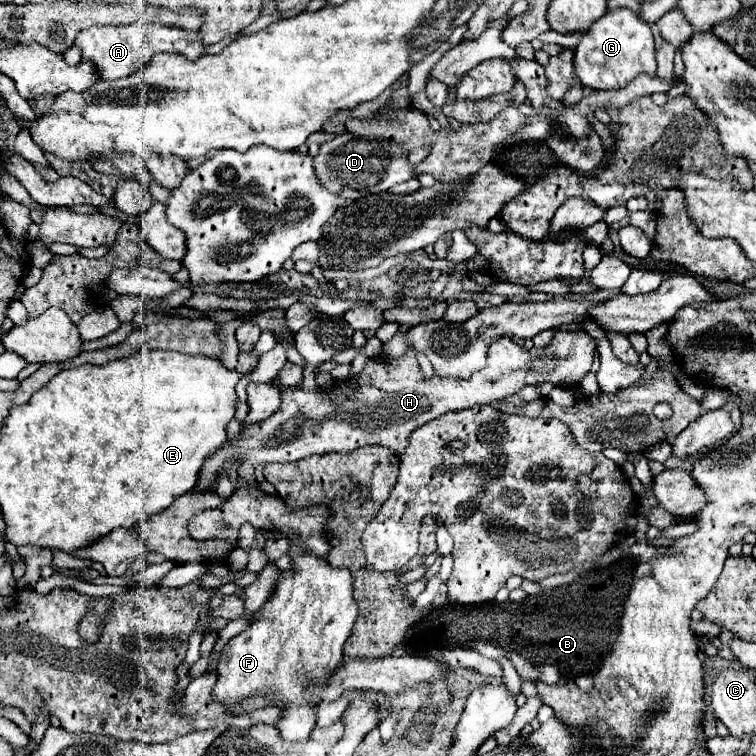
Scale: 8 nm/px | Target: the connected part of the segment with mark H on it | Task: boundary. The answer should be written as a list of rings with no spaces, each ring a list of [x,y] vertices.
[[[567,332],[555,334],[553,342],[545,348],[525,350],[511,338],[499,338],[497,362],[475,372],[471,378],[423,378],[415,352],[405,352],[401,358],[375,362],[371,360],[365,370],[351,378],[355,386],[355,398],[345,398],[335,406],[333,398],[321,390],[303,392],[301,388],[285,388],[281,392],[279,410],[259,424],[243,426],[237,438],[227,440],[217,452],[209,454],[201,466],[199,480],[193,492],[213,490],[213,480],[219,472],[227,470],[233,462],[241,466],[265,466],[269,462],[297,462],[307,456],[327,454],[327,452],[351,452],[359,446],[379,444],[393,450],[397,456],[409,444],[409,436],[415,428],[427,424],[429,420],[453,412],[471,408],[473,404],[491,404],[503,400],[523,386],[553,382],[555,386],[575,388],[581,378],[591,370],[591,362],[597,352],[597,342],[587,332]]]

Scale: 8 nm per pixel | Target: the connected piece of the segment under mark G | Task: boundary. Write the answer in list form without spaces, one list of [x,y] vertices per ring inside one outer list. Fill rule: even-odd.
[[[627,8],[607,12],[591,24],[573,56],[577,80],[591,90],[621,90],[639,74],[655,76],[655,42],[651,28]]]

